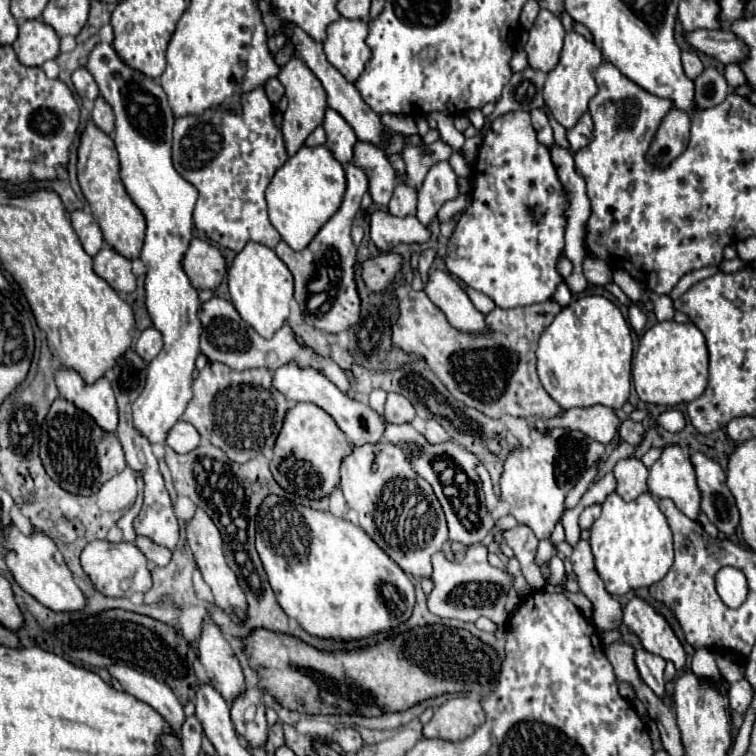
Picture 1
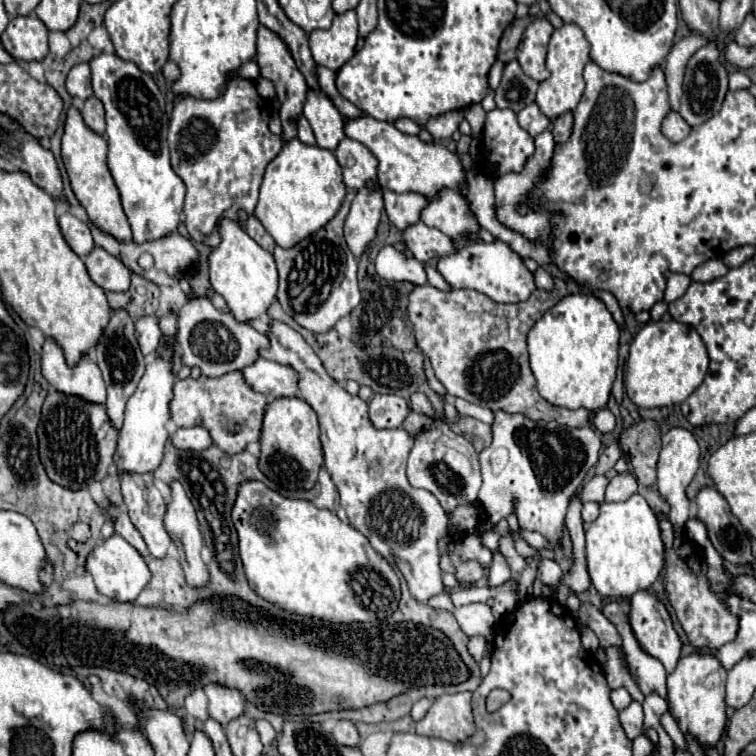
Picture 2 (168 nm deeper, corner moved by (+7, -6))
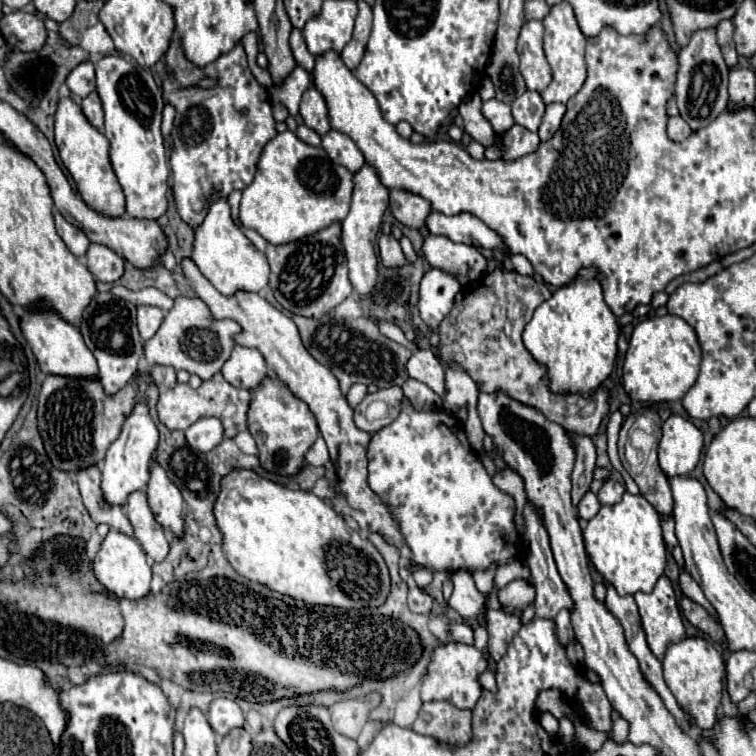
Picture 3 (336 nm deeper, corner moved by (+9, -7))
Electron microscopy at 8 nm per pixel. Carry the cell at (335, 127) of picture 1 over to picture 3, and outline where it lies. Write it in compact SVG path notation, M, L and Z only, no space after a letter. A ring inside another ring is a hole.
M308 88L302 96L300 102L300 116L304 118L304 124L324 136L330 132L330 118L328 118L328 108L324 96L316 88Z

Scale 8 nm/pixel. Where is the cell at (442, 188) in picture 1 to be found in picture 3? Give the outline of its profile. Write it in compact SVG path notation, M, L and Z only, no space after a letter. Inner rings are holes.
M432 212L426 218L426 228L430 234L442 234L452 242L464 242L468 246L482 246L482 248L506 248L500 236L490 230L482 220L478 220L470 212L460 212L456 216L446 216L442 212Z

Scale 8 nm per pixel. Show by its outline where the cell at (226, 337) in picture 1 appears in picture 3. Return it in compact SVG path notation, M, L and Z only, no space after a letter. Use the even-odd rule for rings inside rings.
M178 296L174 300L174 308L164 316L160 330L148 342L144 342L144 360L148 360L150 366L172 366L176 370L198 374L202 380L210 380L230 358L230 352L236 344L234 336L238 332L242 332L238 322L212 318L210 308L200 298Z

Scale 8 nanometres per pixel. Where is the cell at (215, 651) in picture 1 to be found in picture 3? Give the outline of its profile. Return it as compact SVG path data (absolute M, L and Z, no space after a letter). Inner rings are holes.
M216 698L212 704L210 704L210 710L208 710L208 722L210 726L214 728L214 732L218 734L228 734L232 728L238 728L238 726L244 726L244 714L242 714L242 708L230 700L230 698Z

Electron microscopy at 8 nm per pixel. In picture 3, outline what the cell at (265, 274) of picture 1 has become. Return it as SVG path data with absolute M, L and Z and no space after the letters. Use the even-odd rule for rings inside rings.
M216 200L210 204L204 222L194 230L194 250L192 260L208 282L224 296L234 296L236 292L260 292L268 286L268 260L254 244L242 234L242 230L230 218L230 206L226 200Z

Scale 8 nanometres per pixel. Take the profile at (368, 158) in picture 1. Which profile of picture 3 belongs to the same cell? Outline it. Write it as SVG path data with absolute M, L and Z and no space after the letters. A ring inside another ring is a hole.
M328 132L326 136L322 136L322 148L326 150L326 154L336 162L346 166L352 174L358 172L358 168L362 168L366 164L364 154L358 150L358 146L342 132Z

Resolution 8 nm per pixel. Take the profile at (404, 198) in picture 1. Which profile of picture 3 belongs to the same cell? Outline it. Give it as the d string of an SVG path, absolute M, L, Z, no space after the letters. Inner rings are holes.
M390 190L388 208L400 224L408 228L416 228L416 230L424 226L424 220L432 210L428 200L406 190Z

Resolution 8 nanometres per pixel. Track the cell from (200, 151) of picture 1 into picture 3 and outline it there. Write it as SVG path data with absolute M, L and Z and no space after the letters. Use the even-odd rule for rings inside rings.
M172 40L166 52L166 62L168 68L174 72L174 78L164 80L164 96L176 108L174 128L170 134L170 170L174 180L172 194L180 218L194 230L196 214L202 214L214 198L226 198L232 190L244 190L250 184L250 180L254 180L254 168L258 166L258 156L262 154L266 140L272 140L276 136L276 128L274 128L276 122L272 118L270 96L252 76L246 64L246 54L242 44L238 44L232 52L220 56L216 62L208 64L206 68L196 68L192 62L184 58L178 40ZM190 76L216 76L218 84L210 90L202 90L190 86Z

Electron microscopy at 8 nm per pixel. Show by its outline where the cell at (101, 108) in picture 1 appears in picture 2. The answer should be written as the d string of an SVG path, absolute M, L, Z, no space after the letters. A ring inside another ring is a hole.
M88 97L86 99L86 105L82 109L82 117L84 117L84 123L96 131L98 135L102 135L106 131L105 111L102 101L98 97Z

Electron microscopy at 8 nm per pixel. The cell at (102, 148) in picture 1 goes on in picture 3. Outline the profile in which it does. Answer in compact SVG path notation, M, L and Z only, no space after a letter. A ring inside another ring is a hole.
M62 98L58 102L54 120L56 120L54 124L56 146L60 152L60 158L66 170L70 172L70 176L74 178L82 200L90 204L90 208L94 208L96 212L102 212L104 216L124 216L124 192L114 176L114 170L108 158L108 150L110 150L108 138L86 120L86 116L82 114L82 108L74 104L70 98Z

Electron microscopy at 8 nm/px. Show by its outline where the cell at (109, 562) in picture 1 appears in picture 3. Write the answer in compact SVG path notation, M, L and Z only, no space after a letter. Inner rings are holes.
M110 530L108 536L104 538L104 542L100 544L100 550L96 554L96 560L94 560L94 566L92 566L98 582L114 592L118 598L128 598L128 600L138 600L138 598L144 598L148 592L150 592L150 578L152 578L152 570L146 562L146 554L142 552L140 544L118 532L118 530Z

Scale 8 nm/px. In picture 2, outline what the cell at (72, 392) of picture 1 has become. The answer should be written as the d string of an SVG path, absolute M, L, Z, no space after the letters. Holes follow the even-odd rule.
M50 337L42 345L42 375L56 391L80 395L92 403L104 403L106 399L100 367L88 357L88 353L84 353L80 361L70 367L66 363L62 347Z

